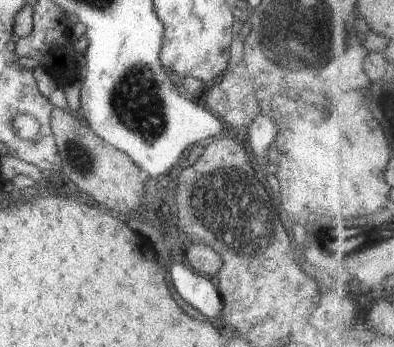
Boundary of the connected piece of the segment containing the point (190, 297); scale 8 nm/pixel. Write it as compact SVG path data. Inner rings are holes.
M171 258L169 264L174 288L178 290L178 294L186 302L190 302L198 312L202 312L204 316L213 318L215 322L218 322L223 302L215 280L196 272L194 268L192 270L188 269L180 262L172 264Z

